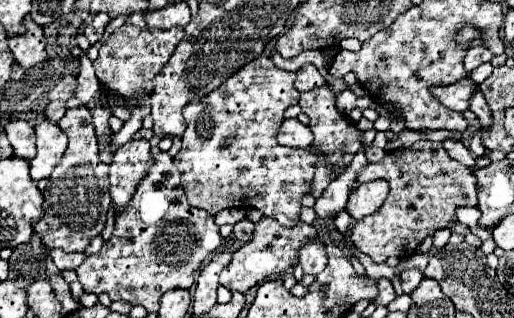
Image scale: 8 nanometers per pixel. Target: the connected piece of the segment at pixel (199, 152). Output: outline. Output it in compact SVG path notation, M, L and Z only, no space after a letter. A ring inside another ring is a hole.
M258 56L240 68L234 76L230 76L226 84L220 84L214 92L210 92L210 96L194 100L194 104L186 104L186 132L182 136L182 150L176 154L174 164L180 170L182 188L188 196L188 202L194 208L202 208L212 216L226 208L256 208L286 228L292 228L300 222L300 202L310 192L318 156L314 156L314 148L286 148L276 140L276 132L284 120L284 110L298 104L300 100L300 92L294 88L294 80L294 72L276 68L268 56Z

